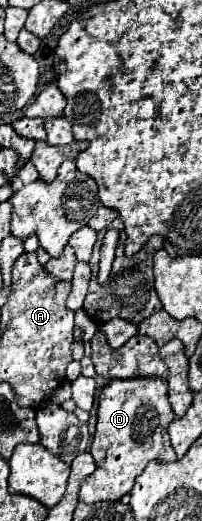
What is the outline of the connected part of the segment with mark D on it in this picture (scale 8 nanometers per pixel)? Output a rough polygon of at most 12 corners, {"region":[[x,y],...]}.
{"region":[[164,379],[98,397],[96,471],[80,501],[120,501],[150,461],[172,463]]}

